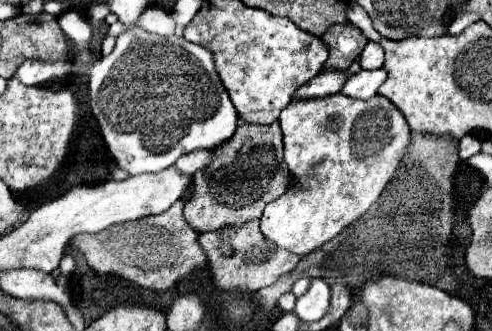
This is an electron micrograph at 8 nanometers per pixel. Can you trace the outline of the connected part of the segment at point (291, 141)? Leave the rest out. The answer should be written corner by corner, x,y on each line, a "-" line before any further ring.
341,93
309,99
309,101
291,101
279,117
283,129
283,143
285,143
285,163
289,171
297,177
299,189
289,189
283,197
269,203
261,217
261,233
275,241
275,245
297,253
307,255
319,249
329,237
341,233
343,227
357,221
381,195
383,187
389,183
397,165
409,145
409,125
401,111
385,97
375,95
367,101
351,99

